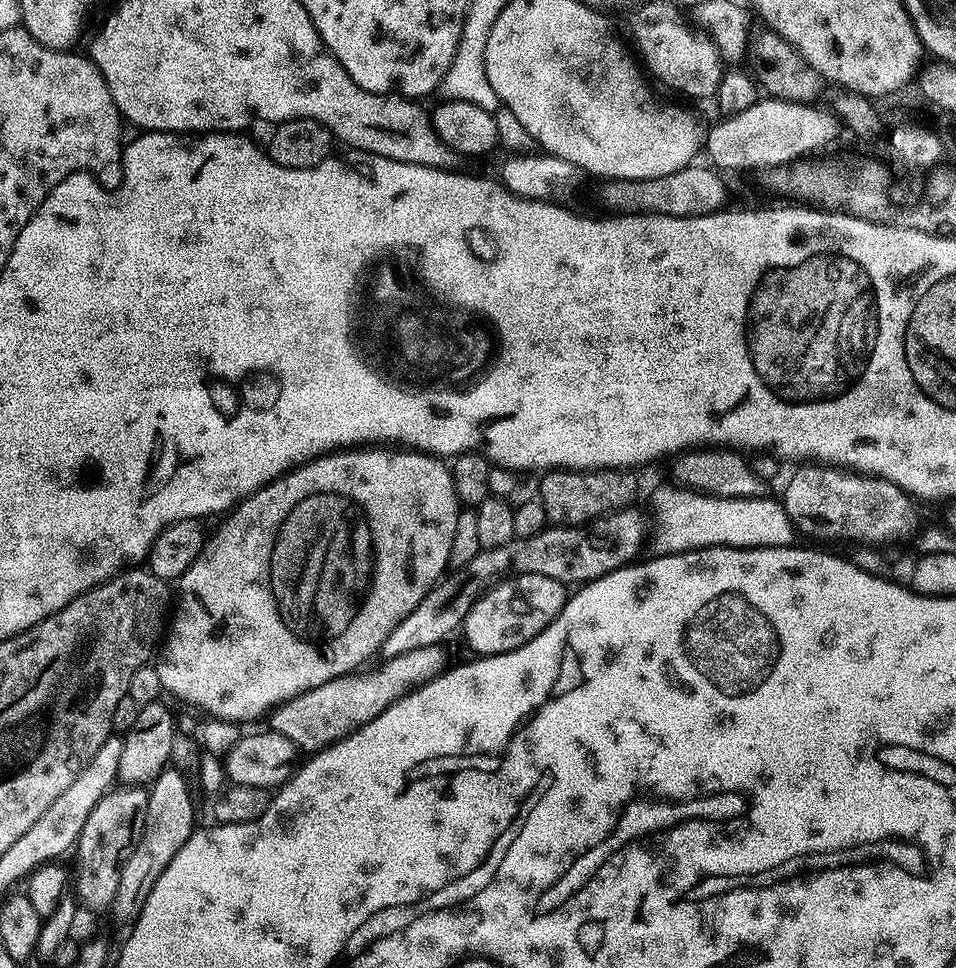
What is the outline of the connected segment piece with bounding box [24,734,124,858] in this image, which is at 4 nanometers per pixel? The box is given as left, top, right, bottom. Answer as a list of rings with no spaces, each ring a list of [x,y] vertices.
[[[114,734],[109,736],[106,742],[98,748],[94,758],[70,782],[65,793],[60,794],[57,801],[24,834],[28,836],[28,840],[40,840],[40,844],[44,844],[44,853],[50,858],[60,858],[56,856],[60,856],[66,851],[69,853],[75,847],[82,826],[85,825],[91,810],[117,781],[118,758],[121,757],[123,744],[121,737]]]

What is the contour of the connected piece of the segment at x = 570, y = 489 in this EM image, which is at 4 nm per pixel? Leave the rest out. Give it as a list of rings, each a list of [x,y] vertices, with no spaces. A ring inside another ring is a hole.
[[[602,468],[587,472],[549,470],[539,477],[538,498],[552,526],[583,526],[590,520],[624,510],[636,496],[636,475],[632,470]]]

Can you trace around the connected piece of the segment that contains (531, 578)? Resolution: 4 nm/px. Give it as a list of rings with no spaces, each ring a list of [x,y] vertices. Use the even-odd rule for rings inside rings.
[[[542,574],[511,575],[502,580],[467,609],[462,622],[466,638],[479,655],[496,655],[530,642],[564,609],[569,593],[565,585]]]

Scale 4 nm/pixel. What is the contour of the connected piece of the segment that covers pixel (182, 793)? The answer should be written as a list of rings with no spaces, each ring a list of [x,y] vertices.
[[[175,766],[165,768],[148,788],[144,829],[139,842],[134,846],[134,854],[126,858],[120,871],[118,894],[114,894],[114,902],[110,909],[110,916],[118,923],[125,926],[136,923],[138,914],[142,914],[142,906],[146,906],[146,898],[150,898],[150,890],[154,890],[154,882],[162,878],[162,870],[170,866],[170,858],[174,858],[174,854],[178,854],[178,850],[186,846],[197,824],[192,792],[188,789],[183,774]]]

